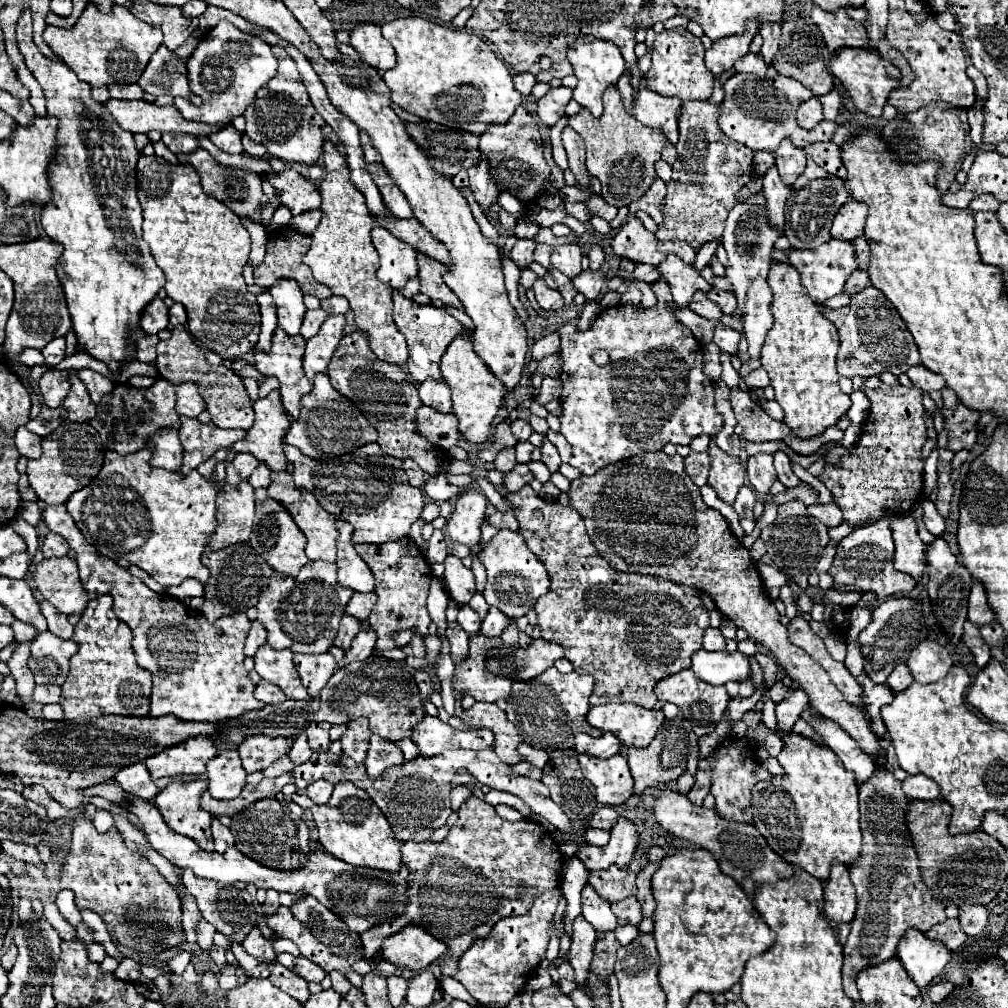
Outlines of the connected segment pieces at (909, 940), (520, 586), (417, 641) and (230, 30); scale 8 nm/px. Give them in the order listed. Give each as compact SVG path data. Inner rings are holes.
M911 928L903 936L895 956L901 960L909 978L919 988L929 986L933 978L939 976L945 964L951 960L951 952L941 942L929 940L923 932L915 928Z
M499 530L497 536L479 552L479 560L481 564L485 566L487 570L487 588L483 592L485 600L489 606L495 606L499 608L507 618L519 618L519 616L525 616L537 602L539 596L543 596L547 590L549 590L549 576L547 576L547 570L543 566L543 562L529 552L523 536L519 532L513 532L513 530Z
M413 632L411 642L403 648L403 652L405 652L407 656L419 656L419 658L425 658L427 648L425 648L425 644L423 644L423 636L421 636L419 632Z
M225 22L209 30L199 46L193 50L187 60L187 78L191 84L191 92L201 98L201 106L191 104L187 98L175 98L175 106L187 120L205 122L205 124L229 124L231 118L243 114L251 100L255 100L255 92L265 86L277 72L277 60L271 52L271 46L257 38L247 36L237 30L233 24Z

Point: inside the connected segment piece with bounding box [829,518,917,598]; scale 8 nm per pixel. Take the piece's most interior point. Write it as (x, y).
(864, 559)

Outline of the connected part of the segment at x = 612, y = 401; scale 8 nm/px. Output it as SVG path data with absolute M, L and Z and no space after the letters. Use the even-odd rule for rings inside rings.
M659 278L657 282L651 284L651 290L655 292L657 296L657 304L653 308L645 308L645 306L613 306L613 308L605 308L597 320L593 322L593 326L587 330L587 332L573 332L573 334L565 334L561 336L561 358L563 358L563 372L561 372L561 384L563 384L563 392L561 392L561 406L563 406L563 414L561 414L561 434L565 436L565 440L571 444L571 460L569 464L579 468L583 474L591 476L595 474L597 470L605 468L607 464L613 464L613 462L619 462L619 460L625 460L625 458L631 458L631 456L639 456L643 452L659 452L663 450L665 444L683 444L683 446L689 446L689 442L695 438L695 436L701 436L701 434L707 434L707 436L715 436L717 432L721 432L723 428L723 416L719 416L719 412L715 410L715 400L713 400L713 382L703 374L703 350L701 350L701 344L699 340L695 340L695 336L691 334L689 328L685 328L679 320L675 320L675 312L669 304L675 304L671 300L671 290L667 288L667 280ZM595 350L607 350L609 356L611 356L611 364L609 366L597 366L593 360L591 360L591 354Z

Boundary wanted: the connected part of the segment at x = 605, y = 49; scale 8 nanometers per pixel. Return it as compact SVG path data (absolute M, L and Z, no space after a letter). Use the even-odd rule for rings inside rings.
M579 36L567 50L567 58L573 66L573 74L577 76L579 84L573 90L573 100L577 100L583 108L587 108L595 118L603 114L603 102L601 96L607 86L617 84L621 74L625 72L625 62L619 52L619 48L613 42L605 42L593 36Z

